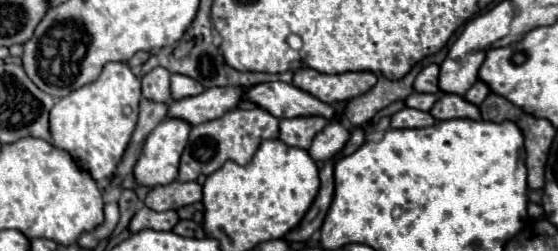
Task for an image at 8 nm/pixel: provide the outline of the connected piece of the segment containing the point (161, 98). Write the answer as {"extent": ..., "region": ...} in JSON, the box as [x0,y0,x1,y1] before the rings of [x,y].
{"extent":[141,66,171,102],"region":[[[161,66],[153,68],[141,78],[143,84],[143,98],[153,100],[153,102],[171,102],[171,92],[169,92],[169,72]]]}

